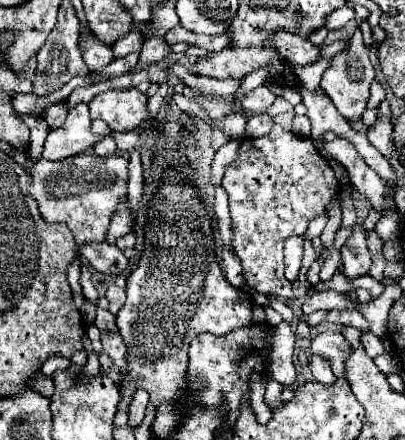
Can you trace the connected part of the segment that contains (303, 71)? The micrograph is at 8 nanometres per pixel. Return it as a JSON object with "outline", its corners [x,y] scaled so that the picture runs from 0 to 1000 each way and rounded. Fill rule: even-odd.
{"outline":[[[709,136],[709,145],[714,145],[719,159],[723,159],[723,168],[748,186],[753,200],[763,200],[763,205],[773,205],[773,209],[788,205],[788,182],[793,182],[798,155],[807,155],[812,141],[817,141],[817,136],[783,136],[783,141],[768,145],[768,150],[763,150],[763,145],[758,145],[758,150],[738,150],[738,145]]]}

